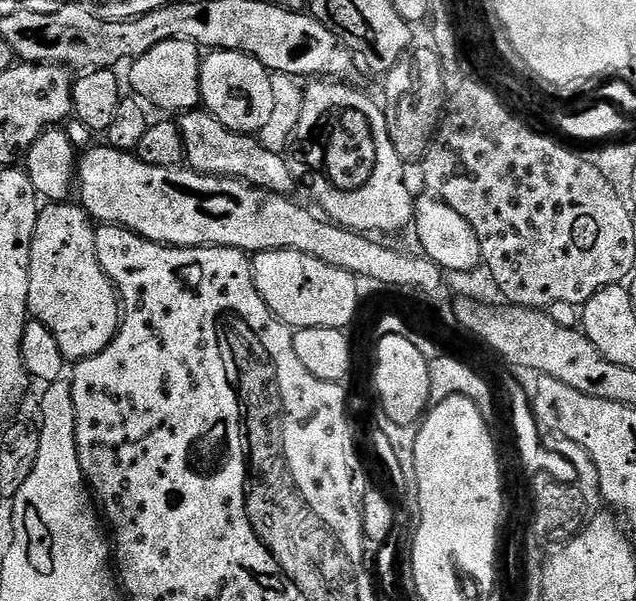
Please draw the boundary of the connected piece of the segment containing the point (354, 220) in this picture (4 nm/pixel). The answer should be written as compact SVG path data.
M316 79L309 89L305 88L300 103L300 118L296 131L290 138L286 150L286 160L293 182L308 188L308 193L320 204L319 212L327 220L353 229L355 233L380 235L376 233L396 233L413 224L414 193L404 182L406 162L394 151L394 143L388 130L388 116L381 102L368 93L355 89L352 83L335 79Z

